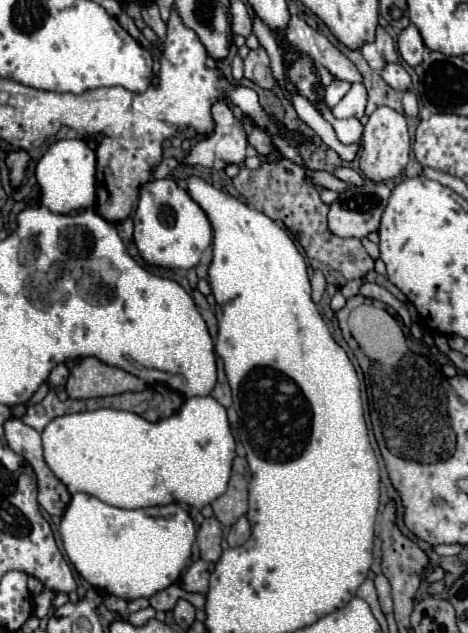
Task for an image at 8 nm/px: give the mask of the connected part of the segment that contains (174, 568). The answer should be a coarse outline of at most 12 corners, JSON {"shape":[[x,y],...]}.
{"shape":[[74,493],[70,563],[114,597],[148,599],[190,563],[178,503],[128,511]]}

